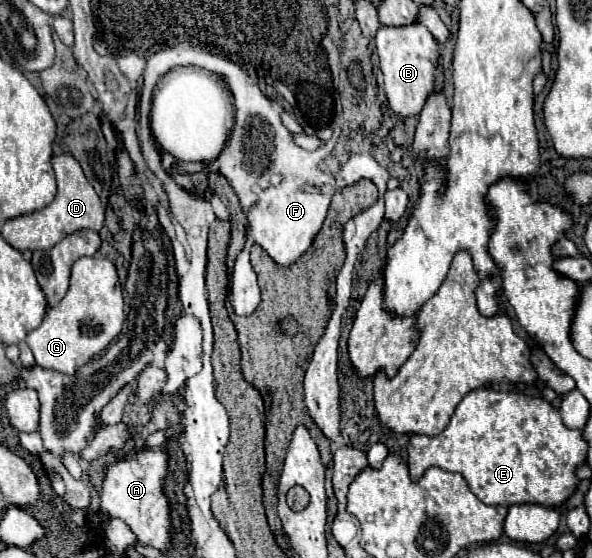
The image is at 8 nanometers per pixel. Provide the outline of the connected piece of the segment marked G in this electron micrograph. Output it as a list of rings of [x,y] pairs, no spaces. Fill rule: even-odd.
[[[81,257],[73,265],[67,295],[55,307],[47,309],[45,319],[37,329],[27,333],[27,345],[39,367],[73,375],[77,367],[103,353],[103,349],[120,335],[125,319],[123,289],[115,265],[109,259]],[[83,327],[93,331],[85,333]]]

